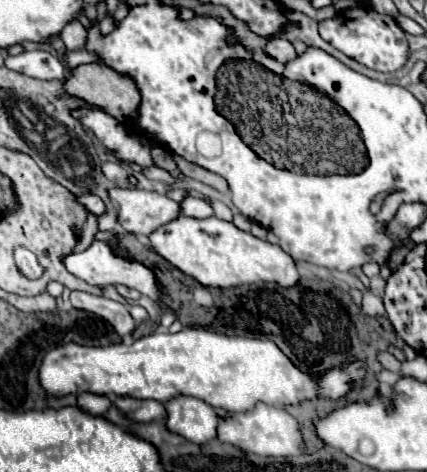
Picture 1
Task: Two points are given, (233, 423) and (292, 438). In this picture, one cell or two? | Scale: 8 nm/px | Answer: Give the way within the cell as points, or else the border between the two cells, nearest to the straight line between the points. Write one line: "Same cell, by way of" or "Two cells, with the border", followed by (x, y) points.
Same cell, by way of (277, 445)

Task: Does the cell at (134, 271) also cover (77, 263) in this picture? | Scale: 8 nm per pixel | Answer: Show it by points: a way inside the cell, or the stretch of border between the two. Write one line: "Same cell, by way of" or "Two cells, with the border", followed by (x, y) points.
Same cell, by way of (96, 264)

